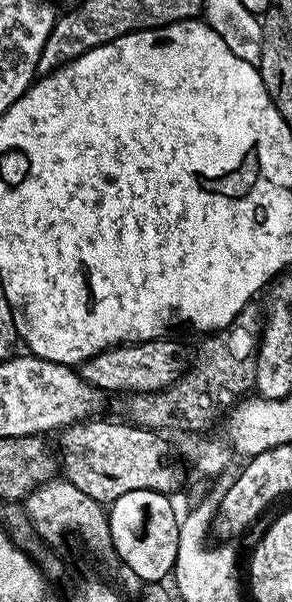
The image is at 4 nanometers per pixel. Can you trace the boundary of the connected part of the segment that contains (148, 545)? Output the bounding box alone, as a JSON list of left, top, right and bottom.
[107,491,180,584]

